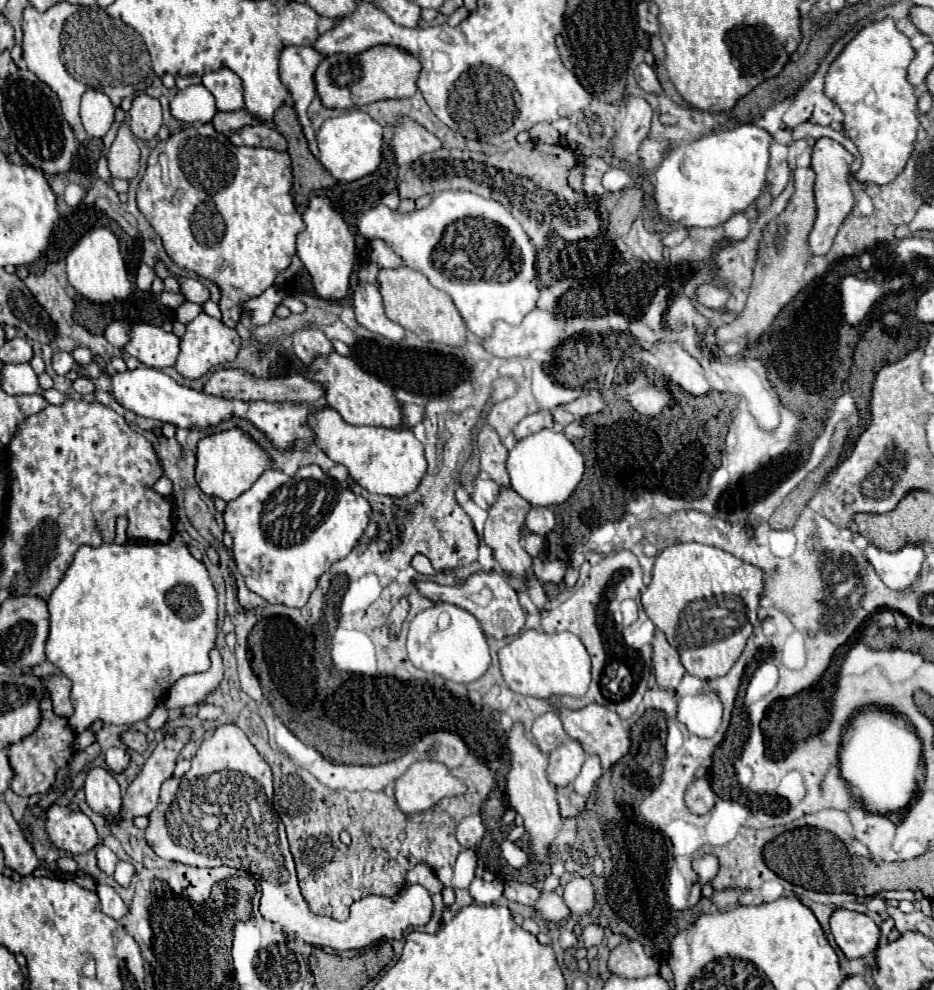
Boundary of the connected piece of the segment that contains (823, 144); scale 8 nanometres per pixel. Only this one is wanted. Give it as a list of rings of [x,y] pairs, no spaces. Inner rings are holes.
[[[819,138],[813,144],[811,168],[815,172],[815,200],[817,200],[817,218],[815,218],[815,226],[809,234],[809,248],[813,254],[827,254],[829,252],[843,220],[847,218],[847,214],[855,206],[853,194],[851,194],[851,188],[847,182],[851,164],[853,164],[853,156],[839,142],[835,142],[831,138]]]

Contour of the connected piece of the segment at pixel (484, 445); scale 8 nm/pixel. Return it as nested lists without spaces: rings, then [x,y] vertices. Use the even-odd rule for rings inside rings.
[[[483,426],[477,436],[477,448],[481,452],[481,470],[485,470],[497,484],[509,486],[509,476],[505,470],[507,450],[499,442],[499,436],[491,426]]]

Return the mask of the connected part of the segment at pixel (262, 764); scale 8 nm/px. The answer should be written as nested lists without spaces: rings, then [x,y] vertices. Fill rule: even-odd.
[[[223,724],[215,730],[215,734],[205,740],[199,752],[193,758],[193,768],[183,778],[167,778],[163,782],[159,804],[155,812],[151,812],[149,826],[145,828],[145,840],[153,848],[153,852],[165,860],[181,862],[185,866],[199,868],[215,868],[215,866],[231,866],[243,868],[261,884],[261,906],[259,912],[265,920],[275,922],[283,928],[283,934],[289,940],[303,940],[311,946],[327,946],[333,950],[361,950],[371,942],[379,940],[401,940],[403,932],[411,926],[425,926],[433,914],[433,900],[429,892],[421,884],[409,884],[397,896],[365,896],[351,904],[351,914],[347,920],[339,922],[329,916],[317,916],[311,912],[307,902],[303,900],[297,884],[295,862],[289,850],[285,826],[277,812],[273,810],[273,772],[265,758],[257,752],[257,748],[249,742],[245,732],[235,724]],[[215,804],[219,804],[223,814],[215,814]]]

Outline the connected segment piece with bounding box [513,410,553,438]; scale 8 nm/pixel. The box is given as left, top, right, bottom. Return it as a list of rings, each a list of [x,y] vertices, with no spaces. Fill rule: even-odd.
[[[541,410],[541,412],[529,414],[527,418],[523,418],[513,432],[515,432],[517,438],[523,438],[529,432],[539,432],[539,430],[551,428],[551,426],[553,426],[553,412],[551,410]]]

